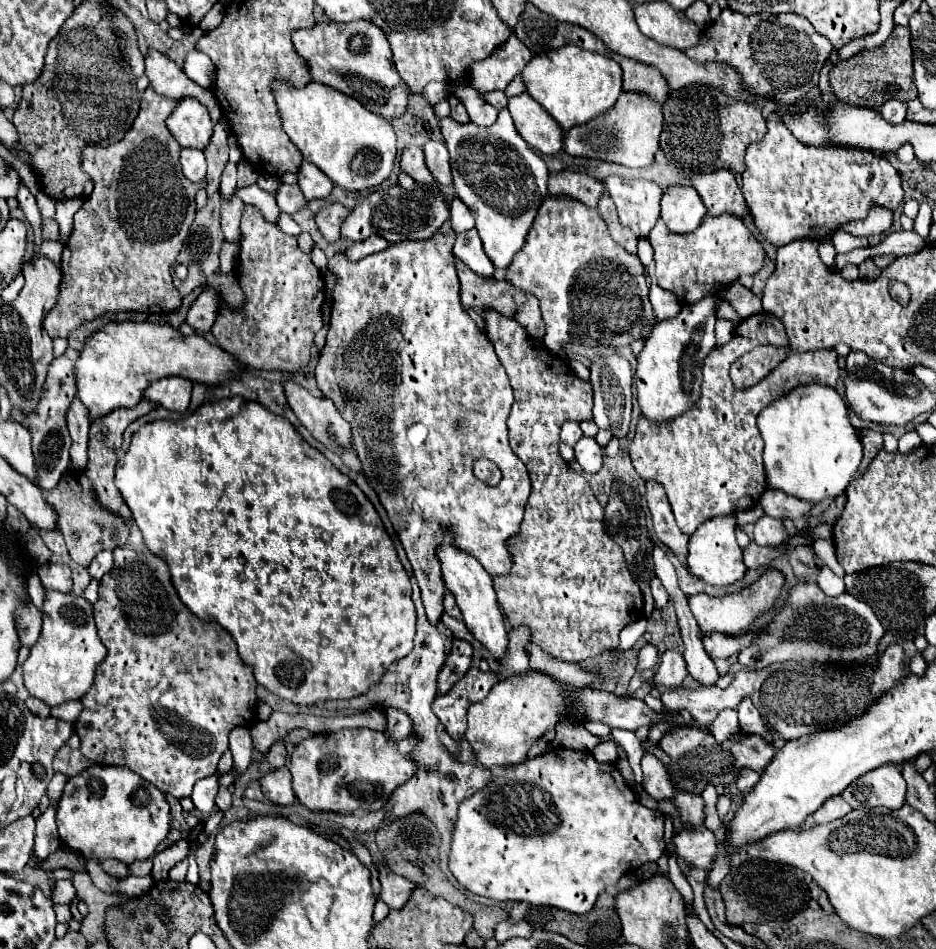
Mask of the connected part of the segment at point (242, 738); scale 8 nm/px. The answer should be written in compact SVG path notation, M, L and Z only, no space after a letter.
M238 726L234 732L230 732L230 752L234 756L234 770L240 774L246 772L252 756L252 738L246 726Z

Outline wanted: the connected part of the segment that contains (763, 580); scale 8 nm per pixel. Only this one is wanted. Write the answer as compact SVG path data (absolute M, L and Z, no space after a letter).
M768 570L764 576L758 578L758 582L754 582L750 588L746 588L738 594L730 594L724 598L710 598L708 594L692 594L692 596L688 596L688 604L690 604L690 610L696 618L696 622L700 624L700 628L706 634L710 634L710 632L740 634L742 630L746 630L752 624L752 620L758 616L758 612L768 610L776 602L776 596L780 594L782 586L784 586L782 574L776 570Z

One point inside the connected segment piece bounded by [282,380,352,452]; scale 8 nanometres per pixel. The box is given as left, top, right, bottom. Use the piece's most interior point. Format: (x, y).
(323, 421)

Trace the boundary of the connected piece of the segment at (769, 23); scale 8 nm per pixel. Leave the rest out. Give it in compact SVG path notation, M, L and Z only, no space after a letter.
M726 8L720 18L702 32L702 40L684 54L700 64L732 64L738 76L742 76L742 82L746 82L746 90L756 98L772 98L780 104L794 104L818 86L820 70L830 52L830 40L818 34L816 28L798 14L758 12L744 16Z

